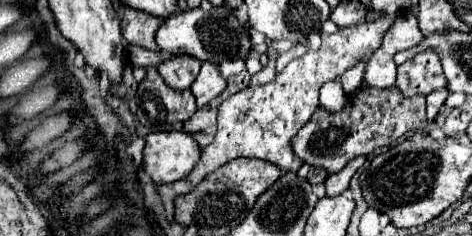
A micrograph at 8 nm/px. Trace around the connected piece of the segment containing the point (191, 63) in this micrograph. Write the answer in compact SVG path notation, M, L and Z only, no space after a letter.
M172 56L170 60L162 62L158 66L160 76L164 82L174 90L186 90L196 80L196 74L200 70L200 62L192 56Z

